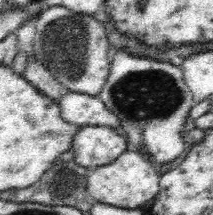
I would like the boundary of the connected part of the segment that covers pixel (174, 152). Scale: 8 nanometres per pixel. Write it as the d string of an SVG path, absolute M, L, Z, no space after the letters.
M117 48L113 55L113 65L109 79L105 82L99 98L112 115L119 116L120 125L115 129L127 136L127 151L141 148L142 155L151 155L161 164L173 161L186 151L186 143L181 135L188 112L194 106L189 86L184 80L182 67L175 67L165 61L131 55L129 51Z

